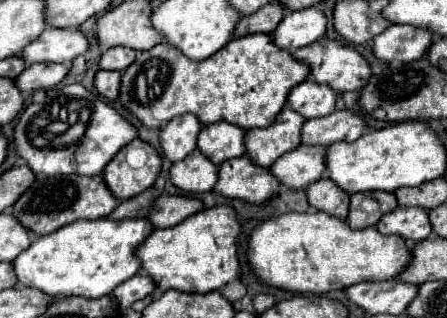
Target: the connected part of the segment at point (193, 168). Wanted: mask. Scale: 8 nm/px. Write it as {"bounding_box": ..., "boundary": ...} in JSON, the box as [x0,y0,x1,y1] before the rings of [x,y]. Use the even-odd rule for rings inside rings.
{"bounding_box":[170,149,218,195],"boundary":[[[194,149],[186,159],[174,163],[170,169],[172,185],[190,195],[210,191],[216,183],[216,175],[218,167],[212,165],[212,161],[208,161],[198,149]]]}

